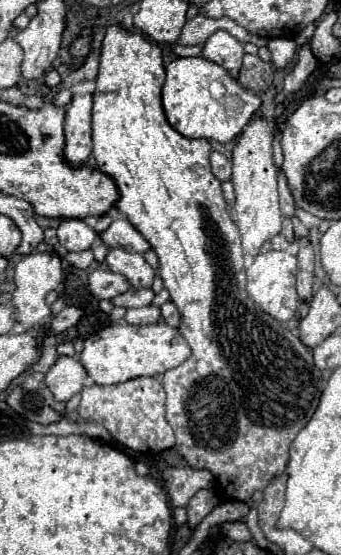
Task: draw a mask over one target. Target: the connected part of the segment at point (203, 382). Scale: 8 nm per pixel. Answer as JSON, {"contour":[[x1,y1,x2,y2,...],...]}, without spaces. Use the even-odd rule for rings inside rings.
{"contour":[[111,25,105,33,105,39,103,39,99,73,97,73,95,81,97,81,97,87,95,87,95,93,93,93,93,157,97,161,97,167,101,171,105,171,107,175,111,175,117,183,117,189,119,189,119,195,121,195,121,199,117,201,117,209,133,223,133,227,157,251,159,275,165,283,165,289,169,289,169,293,171,293,171,301,177,305,177,309,181,313,183,323,179,325,179,331,193,351,191,357,183,365,169,369,163,375,163,387,165,387,165,393,167,393,167,421,175,431,177,449,187,459,187,463,191,467,213,471,213,475,217,477,217,493,219,495,249,503,257,489,265,489,267,483,275,475,285,471,285,467,289,463,289,447,291,447,293,439,297,437,297,433,301,431,301,427,305,427,305,423,313,417,313,411,319,405,319,397,323,393,325,383,321,381,317,367,313,367,311,351,301,343,301,339,295,333,291,333,287,327,283,329,283,323,273,319,261,307,255,307,253,299,245,291,247,281,245,281,245,267,243,267,241,237,239,237,239,229,231,221,227,203,223,199,221,183,211,173,209,141,207,139,187,139,181,133,177,133,165,119,165,113,163,113,163,107,161,107,161,87,163,87,163,81,165,81,165,67,163,67,163,53,157,47,157,43,147,39,143,33,139,33,135,29,129,31,123,25]]}

